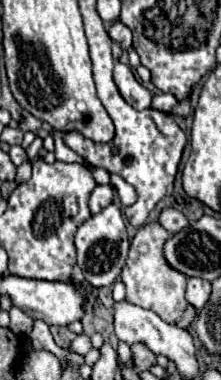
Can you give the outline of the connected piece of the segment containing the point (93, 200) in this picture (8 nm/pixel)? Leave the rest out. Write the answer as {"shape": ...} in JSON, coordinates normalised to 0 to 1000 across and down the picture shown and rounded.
{"shape":[[[434,487],[434,497],[416,503],[407,513],[407,555],[434,561],[434,555],[462,555],[489,534],[507,534],[507,492],[498,487]]]}

